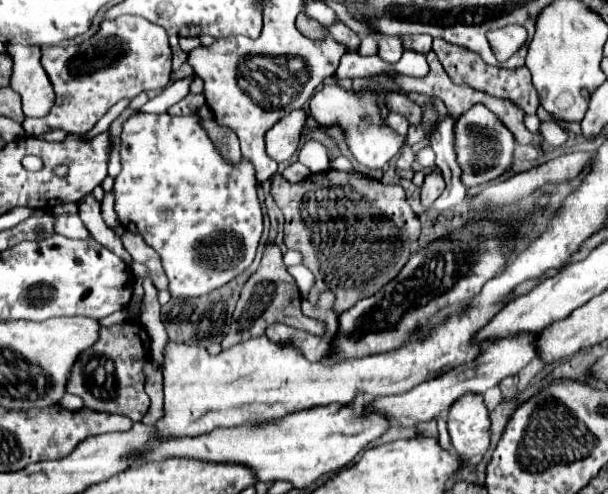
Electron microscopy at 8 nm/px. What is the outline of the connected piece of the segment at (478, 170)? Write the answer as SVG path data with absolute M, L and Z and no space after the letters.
M475 103L467 113L455 121L455 149L457 161L463 167L463 183L465 187L479 187L503 175L513 163L513 149L515 137L511 131L481 103Z

